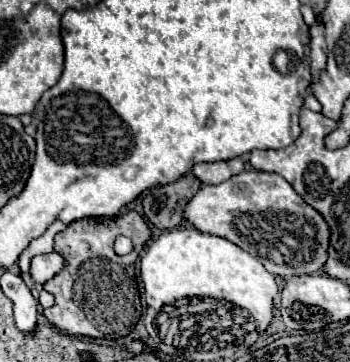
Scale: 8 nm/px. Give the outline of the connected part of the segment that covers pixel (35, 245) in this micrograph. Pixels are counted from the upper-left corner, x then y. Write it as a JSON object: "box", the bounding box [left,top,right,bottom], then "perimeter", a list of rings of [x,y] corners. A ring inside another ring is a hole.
{"box":[18,220,66,274],"perimeter":[[[56,220],[56,222],[52,222],[50,226],[48,226],[48,230],[42,234],[42,236],[38,236],[38,238],[34,238],[30,244],[28,244],[28,248],[20,254],[20,260],[18,260],[18,264],[20,264],[20,270],[26,274],[28,272],[28,268],[30,268],[30,258],[32,256],[36,256],[36,254],[48,254],[48,252],[52,252],[52,244],[54,244],[54,236],[58,234],[58,232],[62,232],[66,226],[60,222],[60,220]]]}

